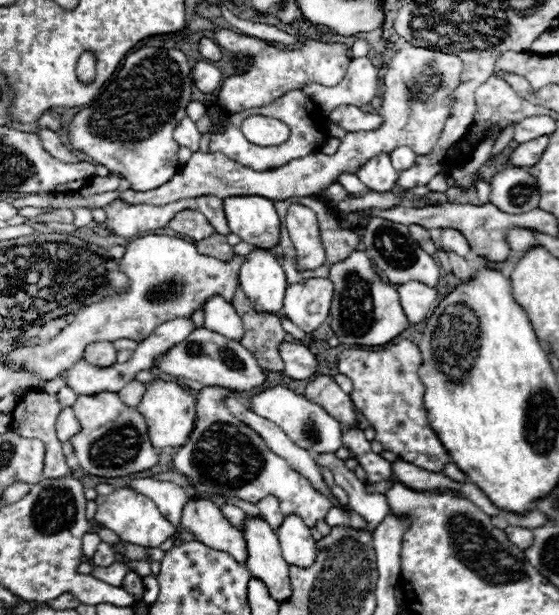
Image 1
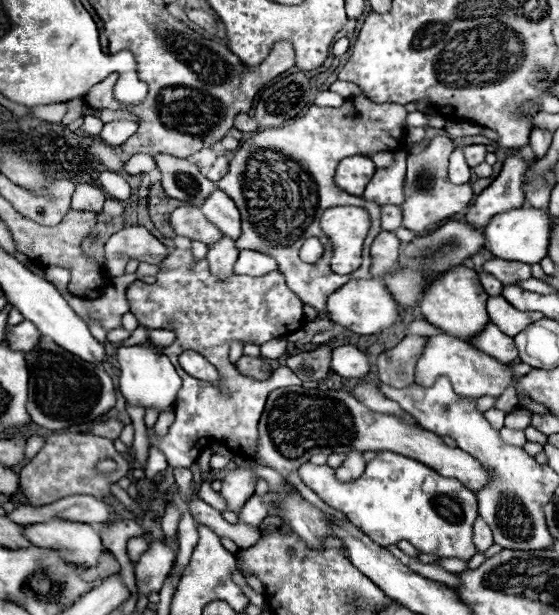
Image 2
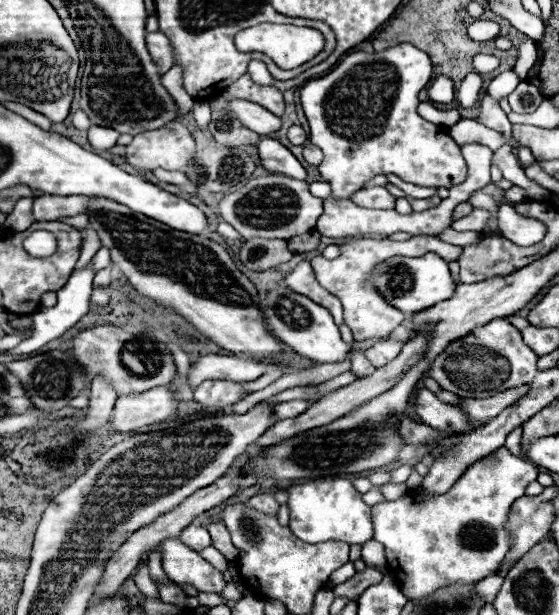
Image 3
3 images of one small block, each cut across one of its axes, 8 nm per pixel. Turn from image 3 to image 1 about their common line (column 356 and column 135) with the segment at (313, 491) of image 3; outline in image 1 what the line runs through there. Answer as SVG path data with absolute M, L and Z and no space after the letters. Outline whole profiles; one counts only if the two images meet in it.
M120 488L114 494L106 496L106 502L100 504L96 510L96 522L100 522L104 528L114 530L120 540L144 548L158 548L168 536L176 534L176 528L168 520L164 520L156 504L148 496L142 496L130 488Z

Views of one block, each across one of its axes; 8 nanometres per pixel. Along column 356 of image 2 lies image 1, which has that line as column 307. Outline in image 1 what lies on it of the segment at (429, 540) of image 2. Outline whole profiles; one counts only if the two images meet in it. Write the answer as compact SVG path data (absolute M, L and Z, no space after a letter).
M202 388L196 398L196 426L190 440L172 458L172 470L184 474L190 482L192 496L198 498L218 498L230 496L240 498L250 504L258 504L266 496L276 496L284 516L296 514L304 520L308 528L316 528L318 520L324 520L328 510L334 506L328 496L318 492L310 480L300 472L290 468L284 458L274 454L262 436L250 426L234 418L226 406L224 398L232 395L227 388Z

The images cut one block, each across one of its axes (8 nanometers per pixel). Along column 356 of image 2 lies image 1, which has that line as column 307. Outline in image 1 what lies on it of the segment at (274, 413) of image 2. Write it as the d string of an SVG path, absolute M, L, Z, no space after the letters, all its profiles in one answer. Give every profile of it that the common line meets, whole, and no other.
M276 386L254 394L250 400L250 410L258 412L258 416L266 420L274 420L274 424L278 424L290 436L290 440L294 440L294 444L308 450L310 454L334 454L338 448L342 448L340 422L334 420L330 414L326 414L320 406L308 402L304 396L288 388Z

